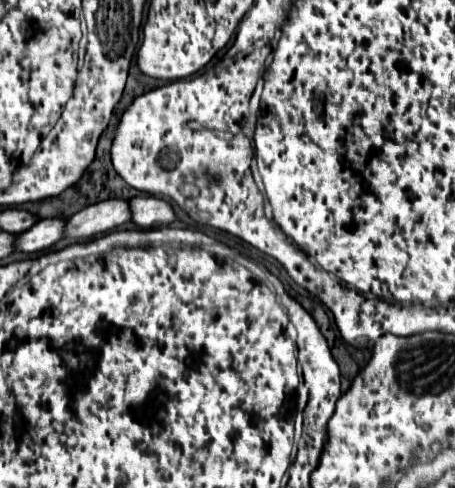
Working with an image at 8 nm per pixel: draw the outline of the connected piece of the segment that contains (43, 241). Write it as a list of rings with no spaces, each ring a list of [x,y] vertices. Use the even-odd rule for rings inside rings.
[[[60,217],[40,219],[32,229],[18,235],[16,251],[34,253],[34,251],[50,249],[54,243],[58,243],[64,237],[64,227],[66,227],[66,219]]]

